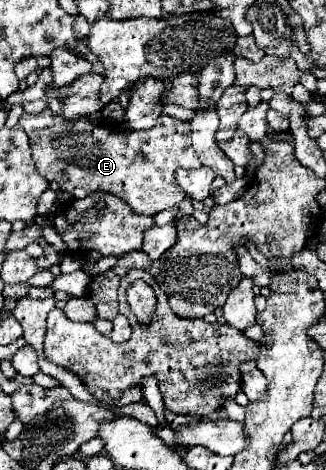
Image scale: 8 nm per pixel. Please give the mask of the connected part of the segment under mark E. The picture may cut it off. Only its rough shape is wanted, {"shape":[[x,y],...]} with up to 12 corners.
{"shape":[[23,112],[37,172],[145,216],[175,208],[201,166],[189,124],[149,130]]}

